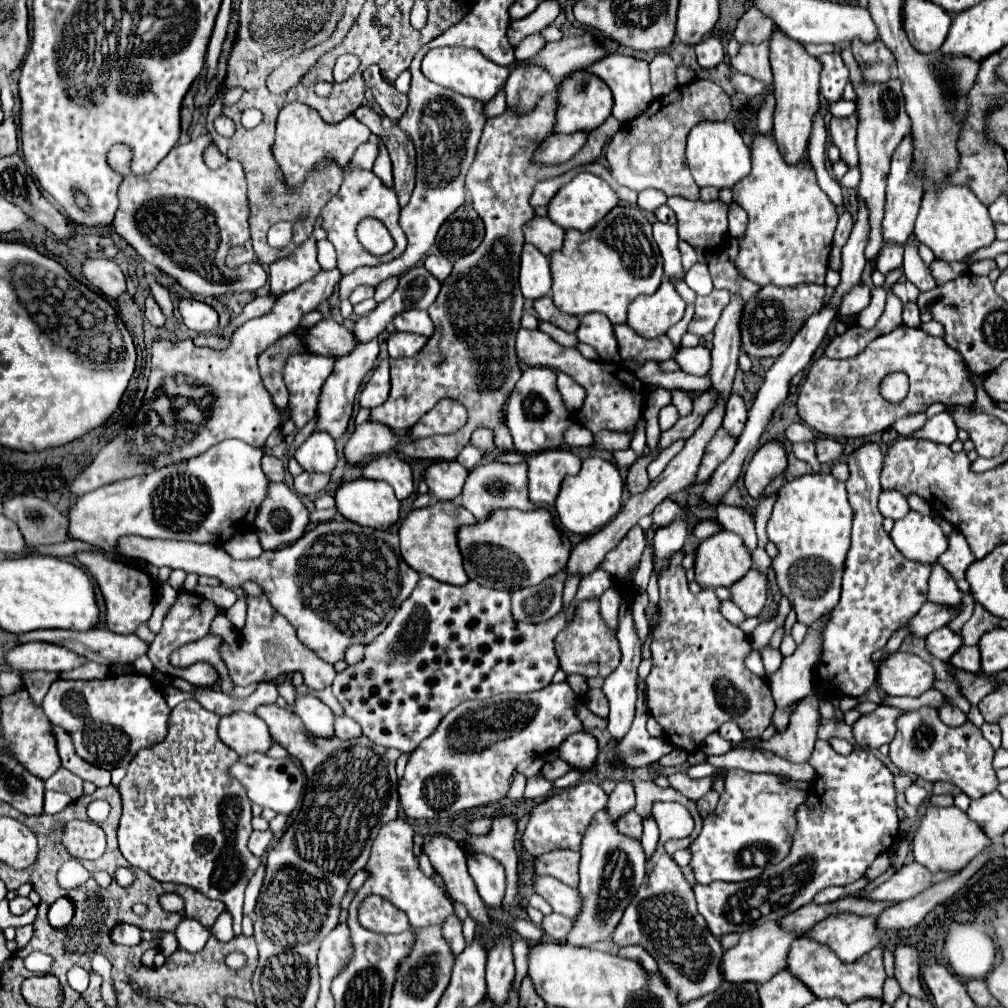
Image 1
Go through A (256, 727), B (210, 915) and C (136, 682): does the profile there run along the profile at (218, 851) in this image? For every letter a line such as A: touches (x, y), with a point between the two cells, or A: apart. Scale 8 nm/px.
A: touches (222, 741)
B: touches (212, 898)
C: touches (154, 743)

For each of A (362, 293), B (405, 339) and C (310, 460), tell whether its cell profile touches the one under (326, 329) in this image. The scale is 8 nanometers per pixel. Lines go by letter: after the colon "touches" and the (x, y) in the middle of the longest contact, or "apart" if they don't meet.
A: apart
B: apart
C: apart

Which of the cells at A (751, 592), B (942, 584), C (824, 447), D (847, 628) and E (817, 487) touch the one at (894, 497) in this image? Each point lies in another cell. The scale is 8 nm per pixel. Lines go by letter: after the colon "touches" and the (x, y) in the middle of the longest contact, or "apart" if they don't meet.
A: apart
B: apart
C: apart
D: touches (878, 505)
E: apart

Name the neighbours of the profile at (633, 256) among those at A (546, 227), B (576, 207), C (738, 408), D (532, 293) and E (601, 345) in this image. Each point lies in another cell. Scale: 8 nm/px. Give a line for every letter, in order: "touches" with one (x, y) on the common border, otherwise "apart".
A: touches (562, 245)
B: touches (595, 224)
C: apart
D: touches (550, 275)
E: touches (601, 313)

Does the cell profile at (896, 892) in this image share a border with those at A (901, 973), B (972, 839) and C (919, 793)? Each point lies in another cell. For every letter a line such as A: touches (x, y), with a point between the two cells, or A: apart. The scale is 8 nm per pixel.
A: apart
B: touches (922, 864)
C: apart

